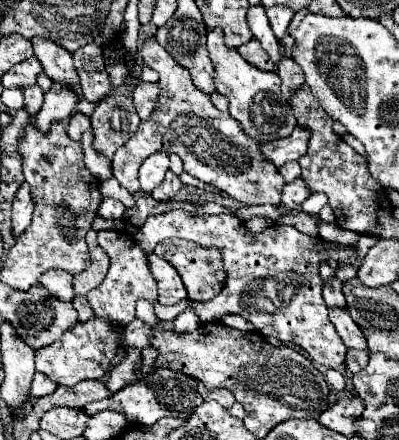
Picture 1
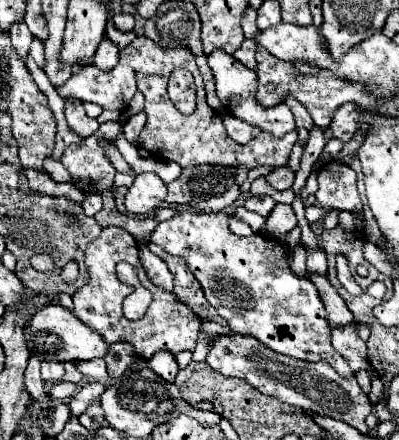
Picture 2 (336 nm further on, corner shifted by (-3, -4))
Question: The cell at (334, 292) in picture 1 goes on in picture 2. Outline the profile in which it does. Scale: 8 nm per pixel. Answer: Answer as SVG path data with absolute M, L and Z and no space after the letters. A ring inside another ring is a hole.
M320 248L316 250L306 250L306 266L310 272L324 274L326 272L326 256Z

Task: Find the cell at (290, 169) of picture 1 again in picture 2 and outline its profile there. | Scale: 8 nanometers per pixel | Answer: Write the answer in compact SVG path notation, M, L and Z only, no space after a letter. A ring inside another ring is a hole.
M280 166L280 168L272 170L272 172L266 176L266 180L268 180L268 184L270 184L272 188L276 188L276 190L288 190L288 188L292 186L292 182L294 182L294 172L292 172L290 168L286 168L286 166Z

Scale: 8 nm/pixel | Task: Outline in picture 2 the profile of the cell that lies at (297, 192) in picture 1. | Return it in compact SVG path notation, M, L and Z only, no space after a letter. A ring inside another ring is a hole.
M276 204L266 220L266 232L270 232L276 238L288 234L294 226L296 226L296 216L292 206L288 204Z

